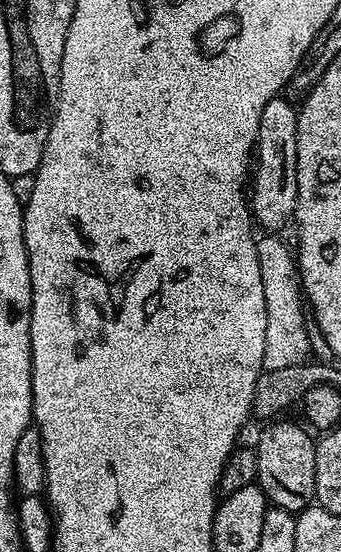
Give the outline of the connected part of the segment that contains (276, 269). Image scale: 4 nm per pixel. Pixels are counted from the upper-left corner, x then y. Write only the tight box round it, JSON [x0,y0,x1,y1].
[255,235,311,371]

